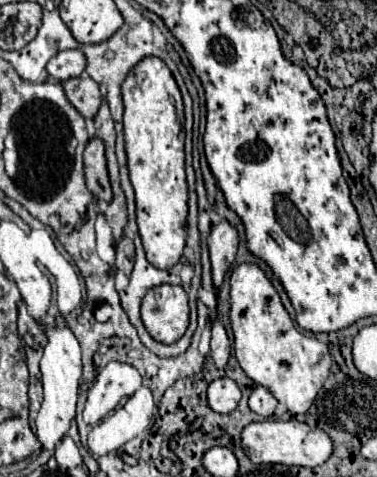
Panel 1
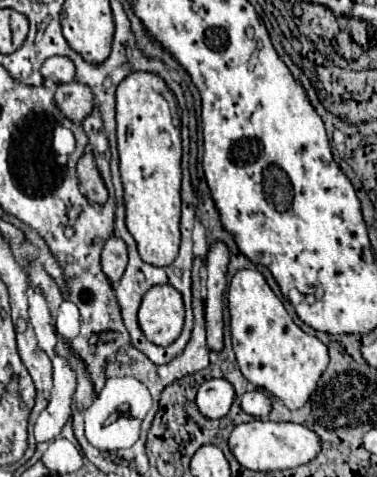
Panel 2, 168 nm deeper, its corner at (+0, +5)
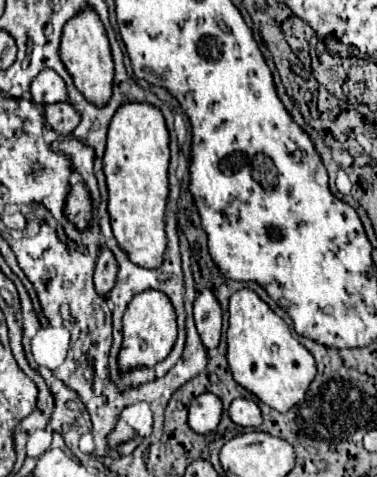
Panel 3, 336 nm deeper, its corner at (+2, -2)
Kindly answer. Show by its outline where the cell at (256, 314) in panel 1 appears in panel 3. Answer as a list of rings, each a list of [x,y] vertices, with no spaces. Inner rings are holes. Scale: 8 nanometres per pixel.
[[[250,288],[238,290],[230,298],[228,364],[234,380],[240,386],[280,412],[288,412],[292,406],[296,406],[316,376],[314,356],[302,344],[298,344],[286,322],[276,316],[270,306]]]

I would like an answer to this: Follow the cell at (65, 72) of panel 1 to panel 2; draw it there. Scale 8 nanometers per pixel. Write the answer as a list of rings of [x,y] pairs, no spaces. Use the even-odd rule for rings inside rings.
[[[50,57],[44,61],[40,73],[46,81],[70,83],[74,81],[74,63],[68,57]]]

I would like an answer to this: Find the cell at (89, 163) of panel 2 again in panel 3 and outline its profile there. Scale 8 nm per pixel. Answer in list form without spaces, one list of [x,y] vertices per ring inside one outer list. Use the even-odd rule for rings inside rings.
[[[74,182],[68,192],[68,200],[64,202],[64,214],[76,226],[76,230],[86,230],[92,216],[92,202],[84,182]]]

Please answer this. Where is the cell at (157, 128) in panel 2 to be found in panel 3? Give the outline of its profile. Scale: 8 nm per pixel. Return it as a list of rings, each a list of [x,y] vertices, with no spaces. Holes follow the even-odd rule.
[[[122,104],[108,128],[102,170],[108,186],[108,214],[114,238],[142,268],[158,268],[166,252],[164,210],[168,200],[168,130],[164,116],[150,104]]]

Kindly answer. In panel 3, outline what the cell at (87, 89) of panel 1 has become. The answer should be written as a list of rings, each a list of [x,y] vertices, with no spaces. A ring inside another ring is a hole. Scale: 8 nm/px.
[[[68,102],[48,104],[44,118],[56,134],[70,134],[80,122],[80,114]]]

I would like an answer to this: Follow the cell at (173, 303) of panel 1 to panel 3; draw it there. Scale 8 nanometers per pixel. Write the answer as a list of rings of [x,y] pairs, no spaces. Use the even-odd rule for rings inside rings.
[[[144,290],[136,294],[124,312],[122,320],[122,348],[118,352],[118,368],[120,372],[128,372],[134,368],[146,368],[162,362],[174,342],[176,342],[176,312],[168,296],[160,290]]]

